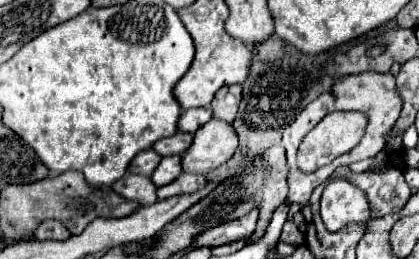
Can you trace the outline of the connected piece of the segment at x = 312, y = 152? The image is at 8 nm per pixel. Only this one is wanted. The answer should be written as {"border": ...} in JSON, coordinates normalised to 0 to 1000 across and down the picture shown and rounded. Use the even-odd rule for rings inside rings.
{"border":[[[859,432],[783,440],[783,456],[726,525],[706,602],[711,649],[740,672],[802,618],[811,595],[826,595],[869,525],[869,486],[878,486],[878,456]]]}

